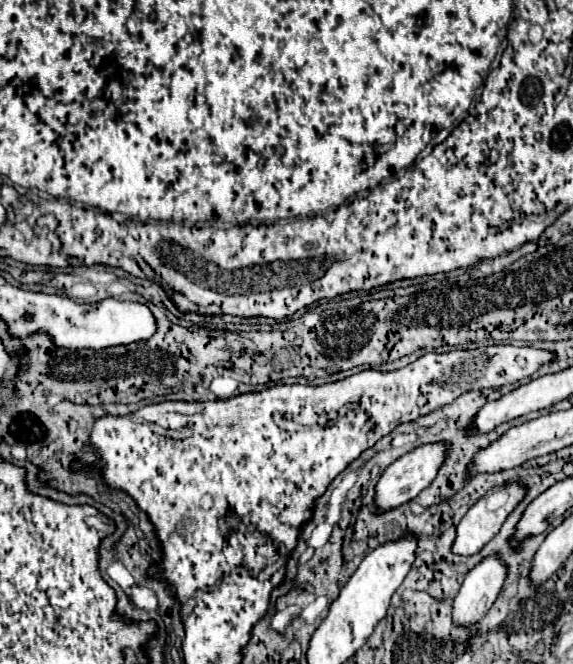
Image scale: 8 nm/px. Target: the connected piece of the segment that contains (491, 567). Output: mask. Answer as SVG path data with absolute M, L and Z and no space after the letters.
M499 553L485 557L467 575L453 599L453 617L459 625L473 625L483 619L495 603L507 579L507 565Z

